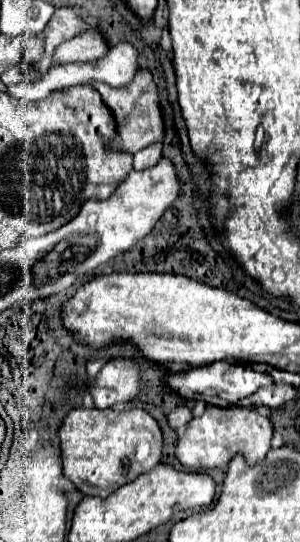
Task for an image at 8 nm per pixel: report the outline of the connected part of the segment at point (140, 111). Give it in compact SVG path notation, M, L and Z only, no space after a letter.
M140 70L138 78L134 78L134 82L124 88L112 88L106 84L96 84L94 88L102 94L104 102L110 106L118 122L118 134L112 142L112 148L122 148L134 154L154 142L164 140L164 114L160 108L160 94L150 70Z

